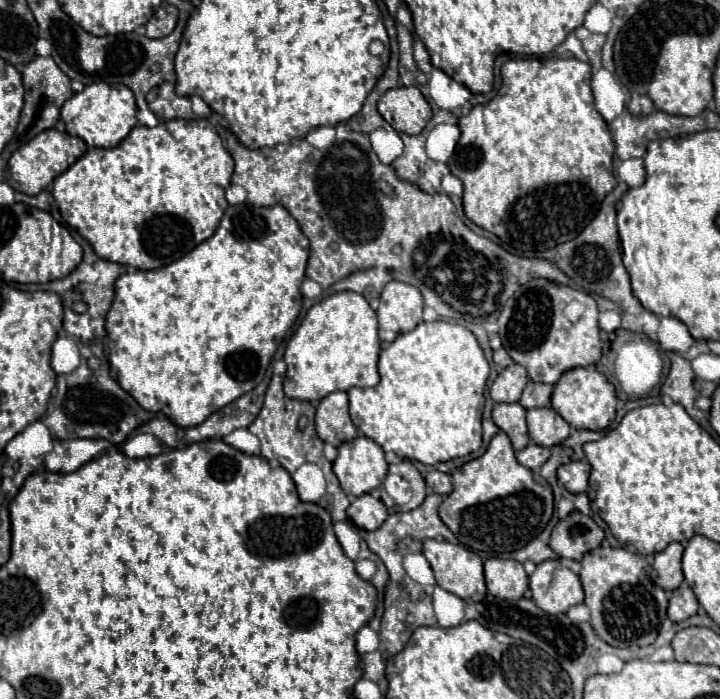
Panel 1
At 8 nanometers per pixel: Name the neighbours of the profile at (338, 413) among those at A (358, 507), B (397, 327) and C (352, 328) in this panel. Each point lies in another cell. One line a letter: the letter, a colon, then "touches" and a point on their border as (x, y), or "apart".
A: apart
B: apart
C: touches (330, 393)

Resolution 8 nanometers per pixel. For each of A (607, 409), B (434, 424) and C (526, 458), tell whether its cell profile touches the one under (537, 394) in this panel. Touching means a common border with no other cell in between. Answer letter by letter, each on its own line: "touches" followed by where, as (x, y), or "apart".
A: touches (551, 395)
B: apart
C: apart

